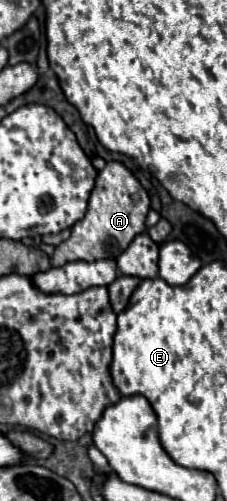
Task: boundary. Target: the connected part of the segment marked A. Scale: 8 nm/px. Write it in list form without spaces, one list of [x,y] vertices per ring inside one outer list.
[[[108,162],[106,168],[98,174],[96,186],[88,200],[88,210],[82,220],[72,226],[72,236],[56,246],[52,256],[52,266],[60,268],[74,260],[100,260],[100,258],[118,258],[128,244],[146,232],[146,214],[150,210],[150,198],[140,186],[136,176],[120,162]]]

